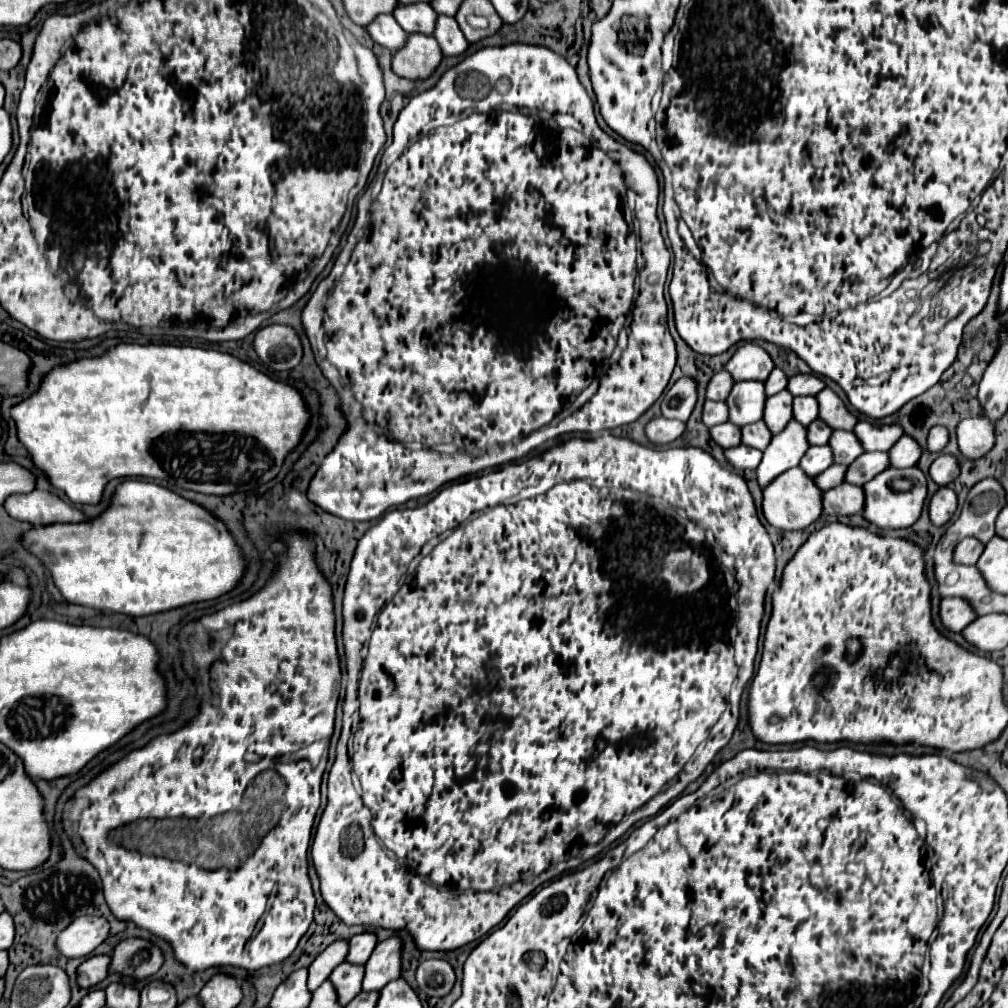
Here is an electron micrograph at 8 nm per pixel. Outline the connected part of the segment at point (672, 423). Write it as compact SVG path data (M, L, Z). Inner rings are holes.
M653 418L647 426L645 426L645 436L649 438L649 442L653 444L669 444L673 440L677 440L683 434L685 422L679 420L667 420L667 418Z

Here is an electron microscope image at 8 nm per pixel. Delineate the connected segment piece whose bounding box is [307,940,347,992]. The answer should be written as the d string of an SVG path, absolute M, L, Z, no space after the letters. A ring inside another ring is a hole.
M339 940L333 942L331 946L327 946L309 966L309 976L307 976L307 988L311 988L311 992L315 988L319 988L319 984L323 984L331 970L335 966L339 966L347 956L347 940Z

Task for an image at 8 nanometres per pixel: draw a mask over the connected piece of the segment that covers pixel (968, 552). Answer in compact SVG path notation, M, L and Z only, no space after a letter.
M965 538L961 540L957 546L955 546L955 552L953 552L953 560L955 564L963 564L963 566L973 566L979 556L983 552L983 544L977 542L975 538Z

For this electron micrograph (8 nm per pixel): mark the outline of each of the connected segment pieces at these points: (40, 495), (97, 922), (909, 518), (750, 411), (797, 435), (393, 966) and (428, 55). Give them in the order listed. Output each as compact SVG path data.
M33 490L29 494L11 494L3 502L3 508L15 520L25 520L33 526L43 526L53 522L81 522L87 518L73 504L67 504L55 494L41 490Z
M81 916L59 932L55 946L65 958L83 958L91 954L107 938L107 934L107 920L97 916Z
M911 466L911 468L887 468L887 472L879 472L873 480L863 484L865 504L863 504L863 520L877 526L879 530L899 530L909 528L921 514L923 500L927 496L927 476Z
M735 382L725 402L729 406L729 422L743 426L761 420L765 404L763 382Z
M791 420L783 432L773 434L771 444L763 450L763 460L757 466L757 482L765 488L775 476L799 464L801 456L807 452L809 444L805 438L805 426Z
M389 938L375 946L375 952L369 956L365 964L363 990L375 992L381 990L387 982L399 978L401 966L401 942L399 938Z
M409 34L407 44L393 52L391 68L395 74L411 80L421 80L431 76L431 72L441 62L443 54L433 36Z

